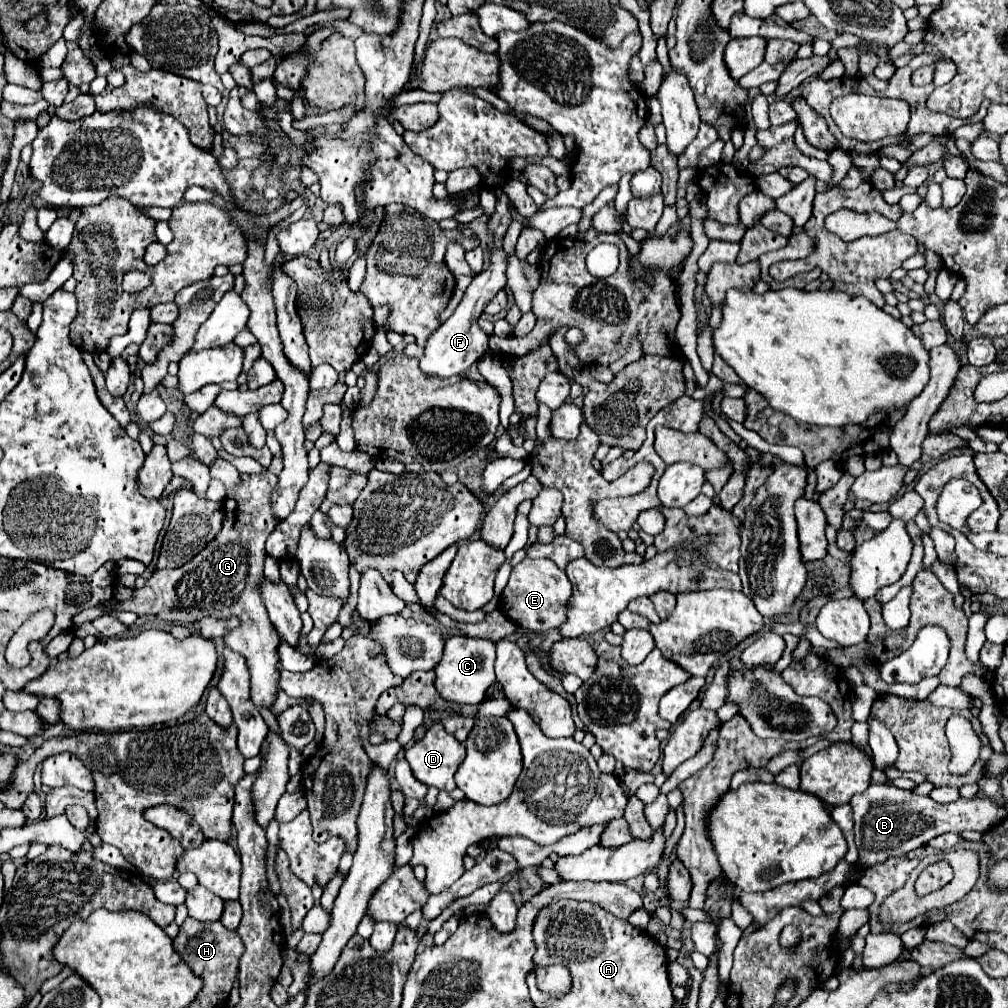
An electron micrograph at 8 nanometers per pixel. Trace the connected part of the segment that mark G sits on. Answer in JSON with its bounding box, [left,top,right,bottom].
[116,473,280,709]

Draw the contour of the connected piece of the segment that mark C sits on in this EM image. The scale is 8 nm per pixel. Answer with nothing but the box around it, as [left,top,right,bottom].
[436,635,494,705]

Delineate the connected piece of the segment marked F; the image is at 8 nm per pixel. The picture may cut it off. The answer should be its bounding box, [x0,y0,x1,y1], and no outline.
[420,251,506,377]

